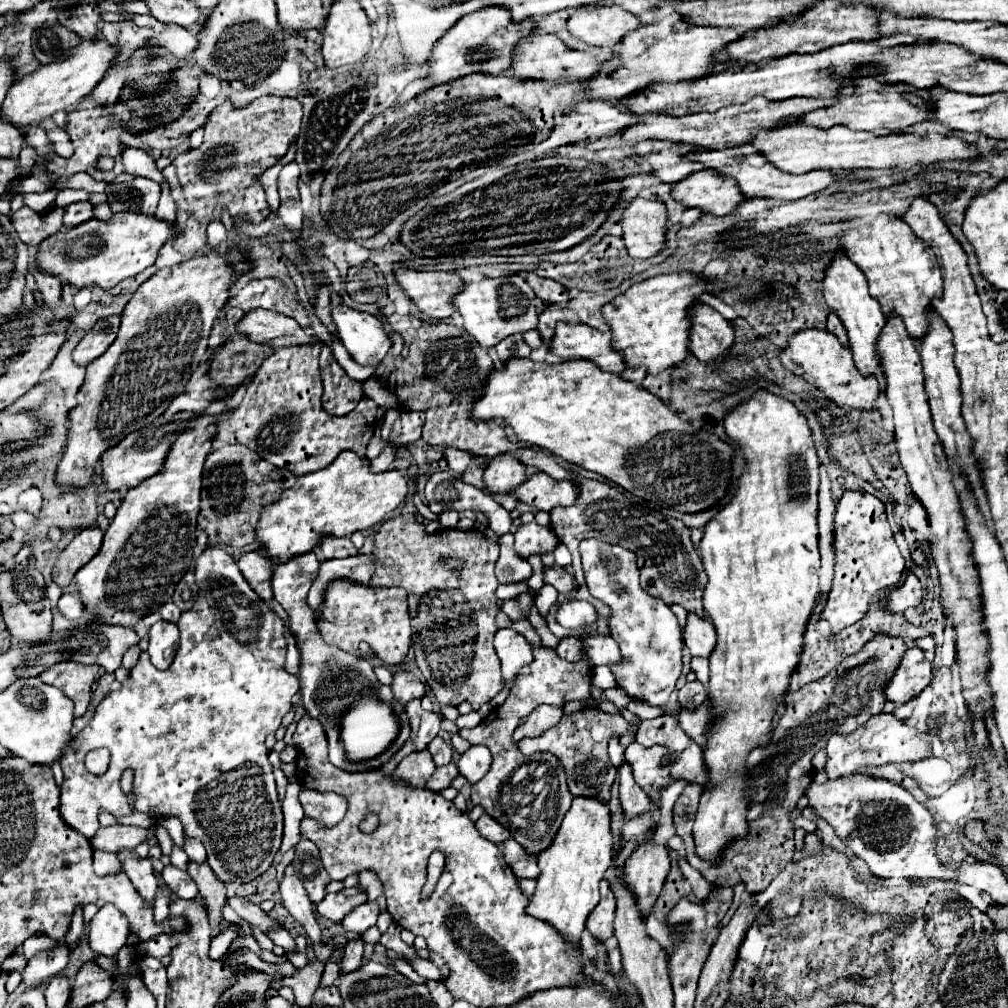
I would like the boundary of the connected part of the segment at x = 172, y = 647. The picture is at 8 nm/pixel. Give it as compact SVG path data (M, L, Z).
M157 621L149 631L149 657L157 669L167 669L179 645L179 629L175 623Z

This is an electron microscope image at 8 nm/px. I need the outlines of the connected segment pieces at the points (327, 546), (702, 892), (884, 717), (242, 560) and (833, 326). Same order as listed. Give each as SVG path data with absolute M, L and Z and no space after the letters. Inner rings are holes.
M325 537L323 543L319 545L319 551L323 553L325 559L333 559L333 557L351 557L357 555L359 551L355 549L355 545L349 541L349 537Z
M679 859L679 865L681 865L681 871L683 871L683 877L691 883L695 895L701 897L701 899L707 899L711 889L713 889L713 885L707 879L703 879L703 875L699 871L695 871L685 859Z
M879 713L873 715L863 727L859 727L851 735L839 735L833 733L827 741L827 765L825 771L829 779L839 779L843 775L857 773L861 767L867 765L885 765L885 763L895 763L895 761L921 761L927 757L933 757L931 751L931 739L933 731L921 733L917 727L909 727L891 713Z
M251 551L239 557L237 561L243 577L247 579L247 583L251 585L251 589L263 599L263 601L271 601L273 599L273 589L271 589L271 575L273 575L273 563L261 553L261 551Z
M831 311L831 315L829 315L829 319L827 319L827 331L829 333L833 333L845 347L849 345L847 343L847 331L845 331L845 327L843 327L843 323L841 323L841 319Z

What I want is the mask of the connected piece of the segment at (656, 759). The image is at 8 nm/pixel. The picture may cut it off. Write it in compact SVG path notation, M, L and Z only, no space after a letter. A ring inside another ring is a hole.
M631 743L625 749L625 763L631 765L635 783L639 787L649 785L669 785L669 751L661 745L643 747L639 743Z

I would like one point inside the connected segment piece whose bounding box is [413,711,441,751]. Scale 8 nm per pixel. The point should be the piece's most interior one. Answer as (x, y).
(429, 728)

